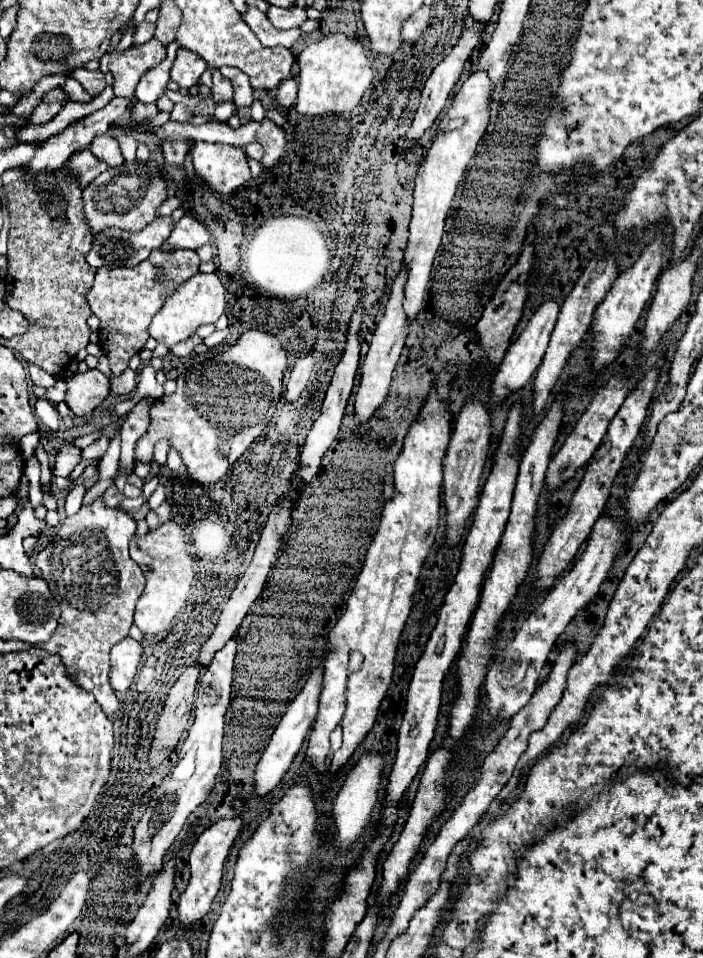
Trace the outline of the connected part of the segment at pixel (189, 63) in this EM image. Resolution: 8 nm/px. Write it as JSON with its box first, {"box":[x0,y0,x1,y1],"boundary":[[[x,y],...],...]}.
{"box":[169,47,207,89],"boundary":[[[183,47],[177,51],[177,59],[169,71],[171,81],[177,83],[183,89],[189,89],[191,85],[195,85],[199,81],[199,77],[203,75],[203,71],[207,69],[205,59],[201,59],[199,55],[193,55],[193,51],[185,51]]]}

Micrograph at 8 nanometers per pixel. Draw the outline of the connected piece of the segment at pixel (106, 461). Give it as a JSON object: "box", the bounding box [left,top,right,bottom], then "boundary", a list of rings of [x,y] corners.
{"box":[99,430,121,478],"boundary":[[[118,430],[114,438],[111,440],[109,447],[105,455],[99,462],[99,474],[103,474],[103,477],[113,478],[118,471],[120,449],[121,449],[121,431]]]}

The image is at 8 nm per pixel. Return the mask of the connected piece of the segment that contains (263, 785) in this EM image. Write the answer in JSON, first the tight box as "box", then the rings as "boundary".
{"box":[253,667,323,799],"boundary":[[[323,667],[315,669],[311,679],[307,681],[307,685],[303,687],[303,691],[297,695],[297,699],[293,703],[289,703],[287,707],[287,713],[283,715],[281,723],[275,727],[271,739],[269,739],[269,745],[265,747],[259,763],[255,765],[255,773],[253,773],[253,789],[255,789],[255,795],[261,799],[265,797],[267,793],[271,793],[283,779],[283,775],[287,773],[287,769],[291,767],[295,755],[299,753],[305,737],[309,735],[309,729],[313,727],[313,719],[317,717],[317,699],[319,699],[319,687],[321,687],[321,675],[323,675]]]}

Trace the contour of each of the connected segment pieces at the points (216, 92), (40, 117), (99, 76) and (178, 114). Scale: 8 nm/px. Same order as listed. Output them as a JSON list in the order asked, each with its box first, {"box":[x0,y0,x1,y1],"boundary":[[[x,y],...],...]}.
[{"box":[211,69,233,103],"boundary":[[[211,69],[213,71],[213,89],[211,89],[211,97],[215,103],[223,103],[223,101],[231,101],[233,99],[233,85],[229,79],[225,79],[219,69]]]},{"box":[31,103,61,125],"boundary":[[[41,103],[33,113],[31,113],[31,123],[33,125],[41,125],[41,123],[47,123],[51,121],[59,111],[61,111],[61,103]]]},{"box":[69,69,105,97],"boundary":[[[73,69],[69,71],[69,77],[73,77],[75,81],[79,81],[83,85],[83,89],[91,95],[97,97],[103,89],[105,89],[105,77],[101,71],[87,71],[87,69]]]},{"box":[170,103,194,122],"boundary":[[[175,103],[170,113],[171,121],[187,122],[194,114],[182,103]]]}]

